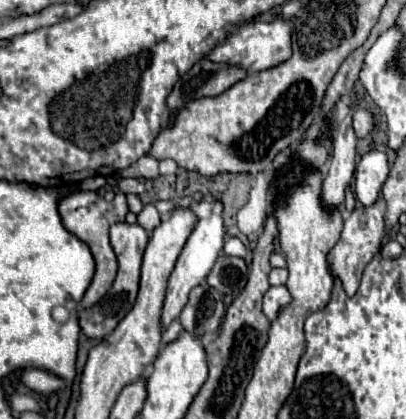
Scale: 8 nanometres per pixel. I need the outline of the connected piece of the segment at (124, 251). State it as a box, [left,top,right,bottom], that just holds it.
[78,223,148,339]

